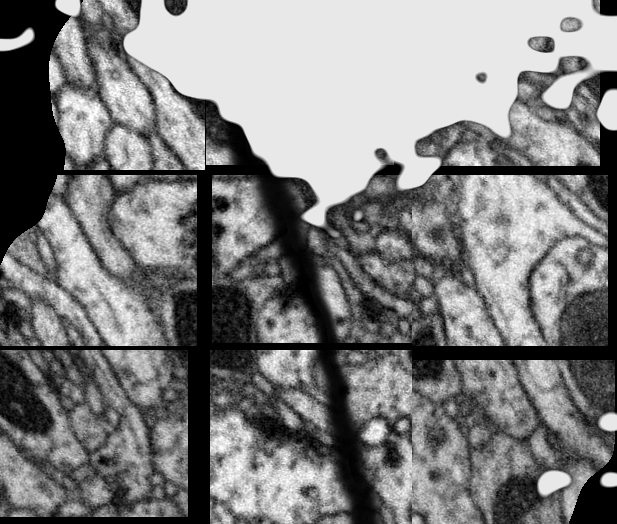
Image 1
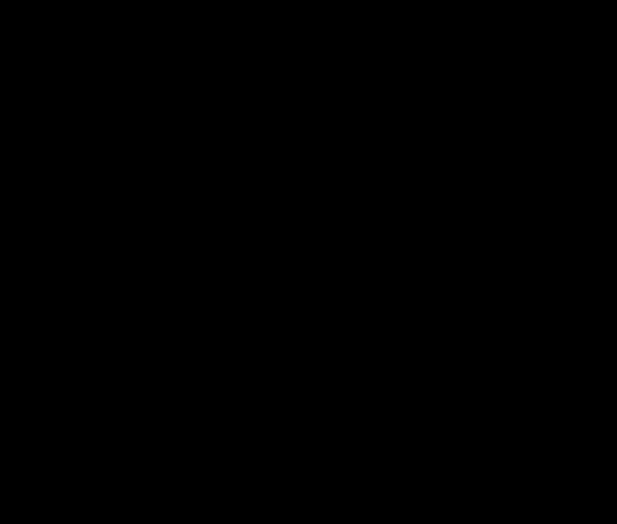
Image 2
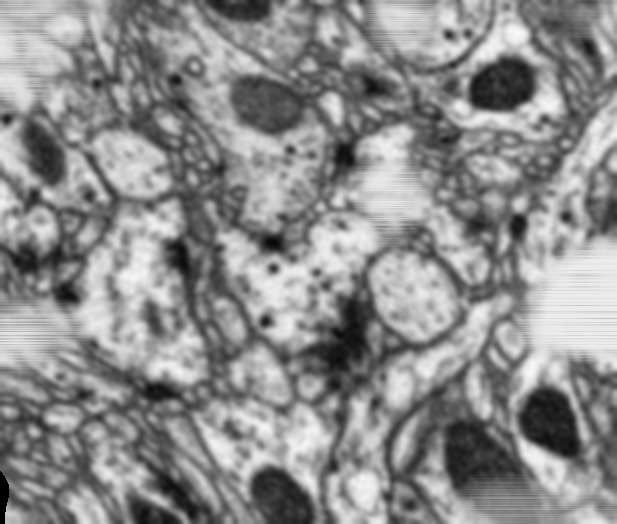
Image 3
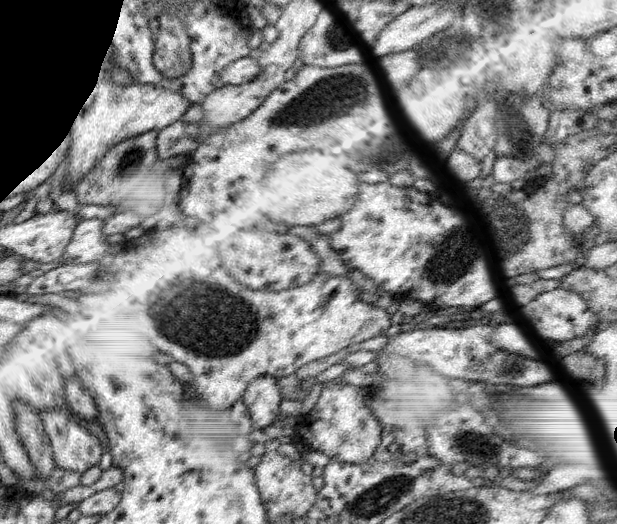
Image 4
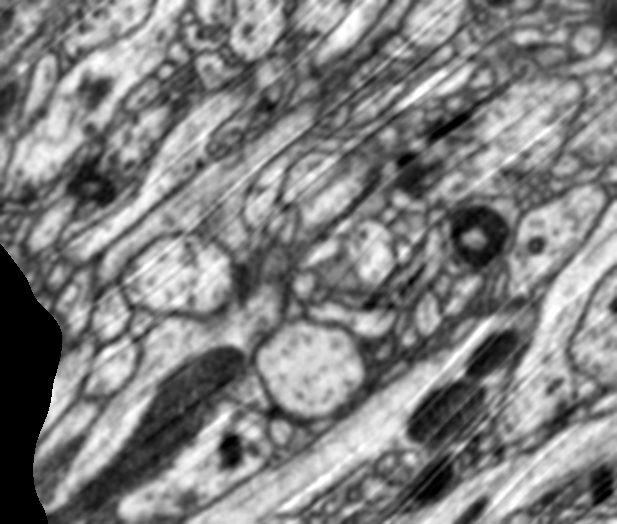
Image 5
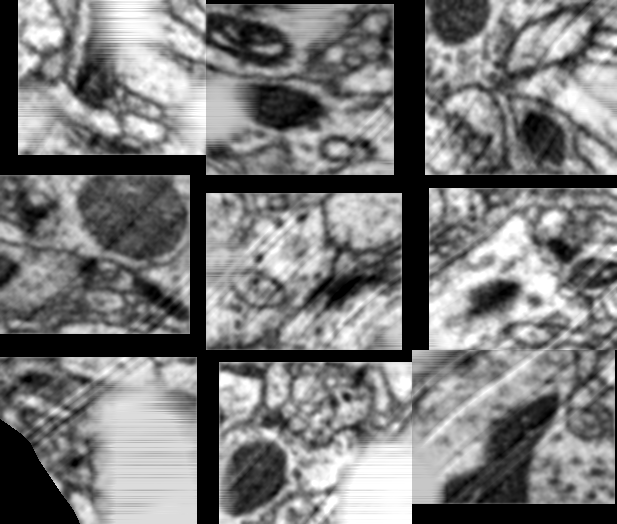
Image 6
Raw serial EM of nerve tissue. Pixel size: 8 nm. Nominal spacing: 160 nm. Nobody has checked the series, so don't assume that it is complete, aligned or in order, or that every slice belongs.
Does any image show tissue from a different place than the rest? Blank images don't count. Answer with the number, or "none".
none

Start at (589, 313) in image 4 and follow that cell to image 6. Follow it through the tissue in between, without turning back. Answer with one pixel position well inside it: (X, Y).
(105, 300)

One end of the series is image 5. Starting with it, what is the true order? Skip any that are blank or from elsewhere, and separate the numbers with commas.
5, 1, 3, 6, 4

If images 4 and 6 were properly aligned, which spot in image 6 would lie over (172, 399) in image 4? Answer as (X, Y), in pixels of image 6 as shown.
(493, 350)

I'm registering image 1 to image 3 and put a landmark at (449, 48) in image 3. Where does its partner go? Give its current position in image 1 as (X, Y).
(536, 273)

